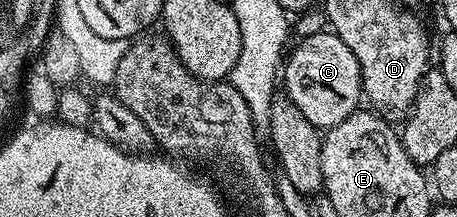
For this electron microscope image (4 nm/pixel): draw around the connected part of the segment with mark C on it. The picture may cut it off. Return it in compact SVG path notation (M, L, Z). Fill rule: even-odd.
M323 30L311 36L304 36L297 42L299 44L295 46L294 53L292 53L292 48L284 60L285 95L289 96L290 101L298 107L300 114L304 114L304 118L308 118L308 122L312 122L312 126L316 126L319 130L325 130L344 122L344 118L359 111L361 104L358 103L363 103L364 100L362 71L360 62L356 62L356 54L352 54L352 50L348 50L348 46L344 46L342 39L333 30Z

